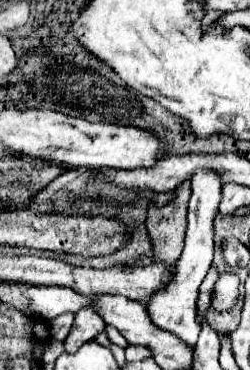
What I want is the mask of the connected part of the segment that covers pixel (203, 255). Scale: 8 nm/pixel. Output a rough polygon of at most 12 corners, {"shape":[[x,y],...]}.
{"shape":[[216,172],[192,174],[188,230],[152,322],[188,346],[200,334],[198,286],[214,256],[222,200]]}

